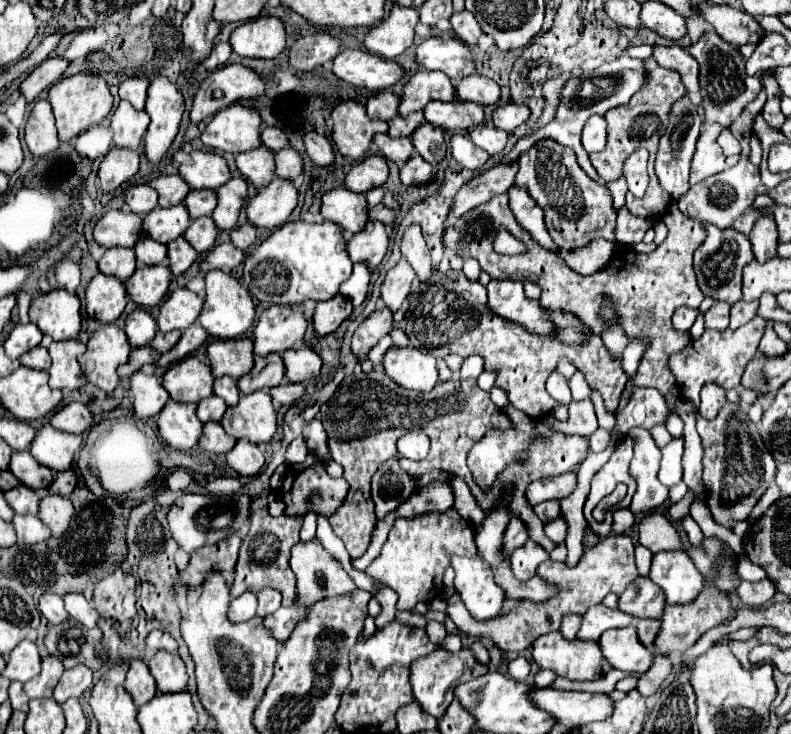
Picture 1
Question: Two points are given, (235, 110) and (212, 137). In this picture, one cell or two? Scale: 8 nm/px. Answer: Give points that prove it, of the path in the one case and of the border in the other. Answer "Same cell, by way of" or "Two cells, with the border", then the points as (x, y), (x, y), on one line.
Same cell, by way of (216, 142)

